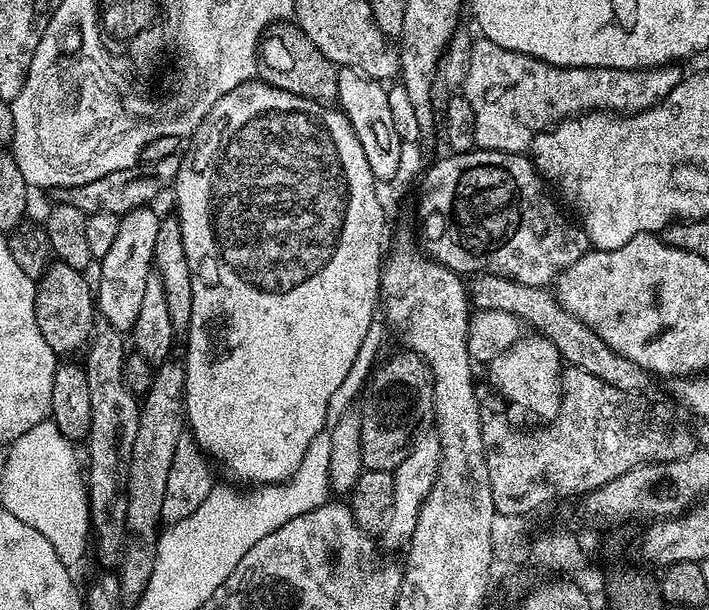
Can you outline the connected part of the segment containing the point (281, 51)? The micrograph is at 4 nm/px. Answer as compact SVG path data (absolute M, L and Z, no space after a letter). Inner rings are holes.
M277 22L264 29L263 36L260 37L260 47L258 49L258 60L261 65L264 64L268 69L262 72L262 79L265 84L272 84L276 88L281 88L287 92L293 92L296 96L305 96L307 100L318 100L321 102L332 102L336 100L336 74L338 71L337 65L330 62L330 58L326 58L326 54L322 54L322 50L318 50L318 46L314 46L314 42L310 42L310 38L306 38L306 34L294 22Z

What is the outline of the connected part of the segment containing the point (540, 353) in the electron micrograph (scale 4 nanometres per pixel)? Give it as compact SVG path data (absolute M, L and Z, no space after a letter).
M521 338L507 350L501 351L488 364L488 380L493 384L495 395L509 405L525 408L540 422L551 422L560 415L560 377L562 361L560 352L551 342L543 338L527 340Z

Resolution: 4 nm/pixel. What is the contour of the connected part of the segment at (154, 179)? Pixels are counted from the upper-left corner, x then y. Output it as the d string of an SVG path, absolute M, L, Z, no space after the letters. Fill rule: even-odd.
M175 153L168 158L162 158L156 163L147 165L145 168L137 164L126 170L116 170L111 174L104 174L101 178L84 183L82 186L59 188L55 191L54 196L56 196L57 203L77 207L88 216L94 213L114 213L121 216L132 209L153 203L152 200L166 186L171 187L175 183L181 163L181 157Z

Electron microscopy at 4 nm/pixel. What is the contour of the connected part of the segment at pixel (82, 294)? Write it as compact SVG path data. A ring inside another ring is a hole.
M53 262L44 270L36 285L36 305L34 306L34 318L38 318L38 330L42 330L42 338L46 338L46 346L54 350L57 357L68 358L71 352L76 352L85 347L91 341L94 325L98 320L97 300L94 297L94 288L88 285L87 275L84 272L74 270L74 266L66 266L59 262Z

